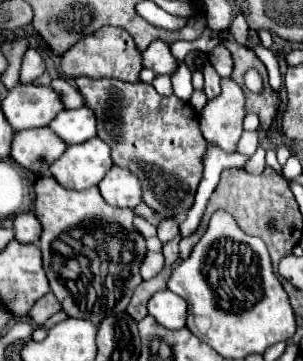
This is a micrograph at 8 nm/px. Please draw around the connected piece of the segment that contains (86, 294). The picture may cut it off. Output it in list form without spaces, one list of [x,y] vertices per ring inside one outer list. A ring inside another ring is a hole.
[[[52,176],[38,178],[34,184],[34,194],[34,214],[42,224],[42,236],[38,246],[42,250],[44,272],[50,280],[52,294],[62,304],[62,310],[72,318],[88,318],[94,324],[98,324],[106,314],[124,312],[134,288],[142,282],[140,264],[146,254],[146,242],[132,226],[132,210],[108,206],[96,186],[80,192],[66,190],[58,182],[54,182]]]

